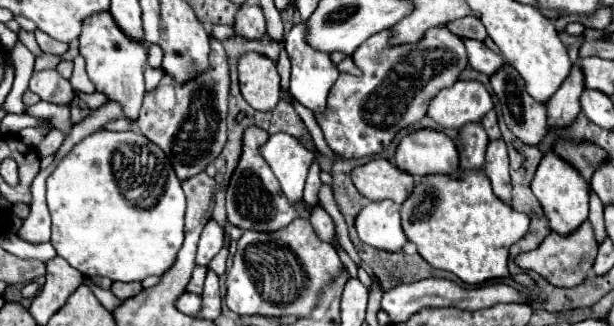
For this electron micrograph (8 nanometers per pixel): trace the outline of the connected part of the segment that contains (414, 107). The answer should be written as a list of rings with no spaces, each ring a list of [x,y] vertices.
[[[444,27],[430,29],[416,47],[390,47],[388,39],[388,31],[382,31],[356,49],[352,59],[362,75],[340,75],[328,95],[326,111],[316,115],[330,149],[340,157],[348,159],[382,153],[400,129],[426,115],[428,103],[436,93],[456,83],[458,75],[468,65],[464,41]]]

